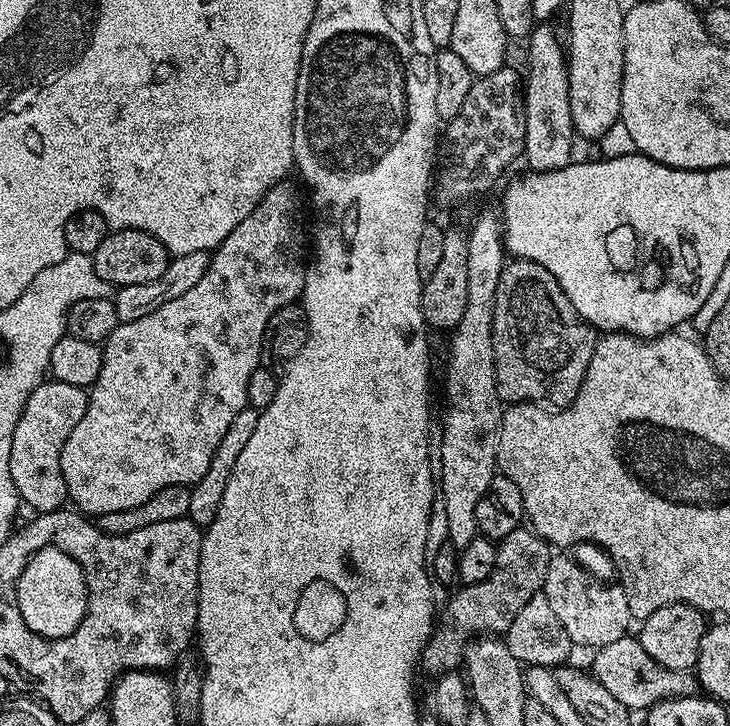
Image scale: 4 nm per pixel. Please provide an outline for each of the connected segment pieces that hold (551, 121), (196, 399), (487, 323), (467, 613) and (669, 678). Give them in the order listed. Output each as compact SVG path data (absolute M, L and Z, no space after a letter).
M540 22L527 37L528 81L522 84L524 153L527 167L533 172L558 170L573 163L572 147L578 143L576 128L570 118L570 94L568 93L568 62L566 48L556 37L553 25Z
M289 182L275 184L266 195L230 230L230 234L211 253L206 274L194 282L191 290L174 298L174 302L166 302L166 306L158 306L154 314L146 314L146 318L138 318L138 322L126 322L117 324L104 341L102 347L102 370L98 378L92 384L88 392L88 409L82 414L82 422L70 430L70 438L66 438L66 446L62 446L60 455L60 469L62 478L66 478L66 490L68 500L71 501L81 513L92 518L99 518L102 514L114 514L114 510L130 510L134 506L142 506L158 490L166 490L166 486L178 486L179 484L193 485L210 470L210 462L214 462L214 450L218 450L218 442L226 434L226 429L242 409L249 407L248 387L250 386L250 374L254 374L256 368L261 367L260 352L265 351L266 341L264 335L268 329L270 318L282 306L295 304L304 295L304 279L308 277L308 264L304 255L310 252L310 236L304 233L304 208L306 212L306 200L294 185Z
M484 212L477 218L472 229L467 229L468 245L466 246L466 263L469 291L466 293L466 310L462 313L462 322L451 329L452 353L448 356L448 394L451 397L448 404L448 414L444 420L444 429L440 432L440 448L438 444L438 498L446 505L446 530L448 531L448 543L459 550L470 546L470 542L478 535L476 531L476 511L478 502L482 502L482 494L486 494L486 486L490 486L490 478L498 474L496 467L496 455L498 454L498 434L500 433L500 417L502 415L502 401L496 385L496 363L494 362L494 342L492 331L494 330L494 298L498 294L498 282L502 278L502 270L506 263L506 249L504 247L504 222L499 215L492 212Z
M521 526L514 530L514 534L506 534L506 538L496 544L494 570L490 570L490 578L477 584L463 585L459 589L461 592L454 593L452 601L445 606L444 617L438 620L439 627L424 646L419 667L423 671L425 668L432 678L439 678L463 665L464 653L473 638L507 633L510 622L514 622L522 606L542 591L546 566L550 566L553 555L548 541L532 531L531 527Z
M635 635L623 636L618 638L618 642L595 649L593 656L596 657L590 666L591 676L602 682L602 686L606 686L606 690L610 690L610 694L614 694L614 698L618 698L618 702L629 710L647 710L663 700L697 695L698 681L692 672L675 672L666 670L666 666L658 666L658 662L654 662L654 658L642 650Z

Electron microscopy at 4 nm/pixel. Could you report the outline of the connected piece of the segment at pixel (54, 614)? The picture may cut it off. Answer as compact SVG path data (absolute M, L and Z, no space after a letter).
M44 547L30 556L16 584L16 605L27 628L39 636L48 640L68 637L88 612L88 588L79 560L56 547Z

